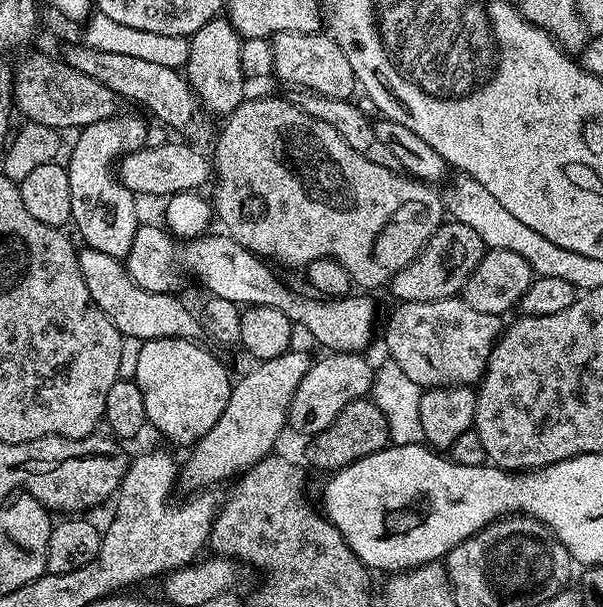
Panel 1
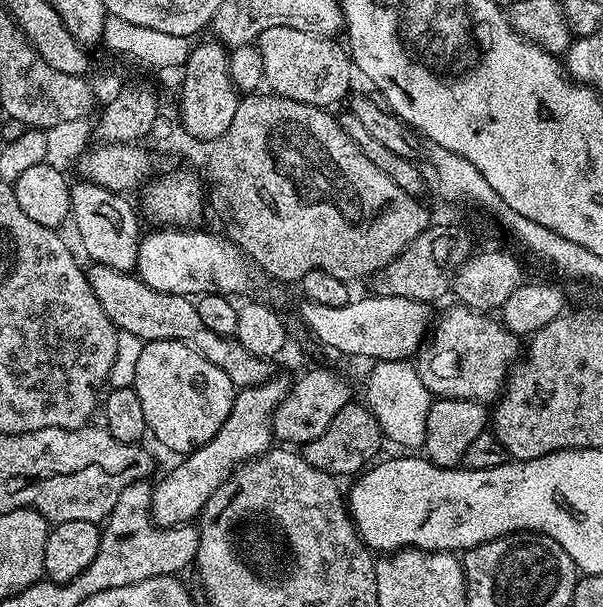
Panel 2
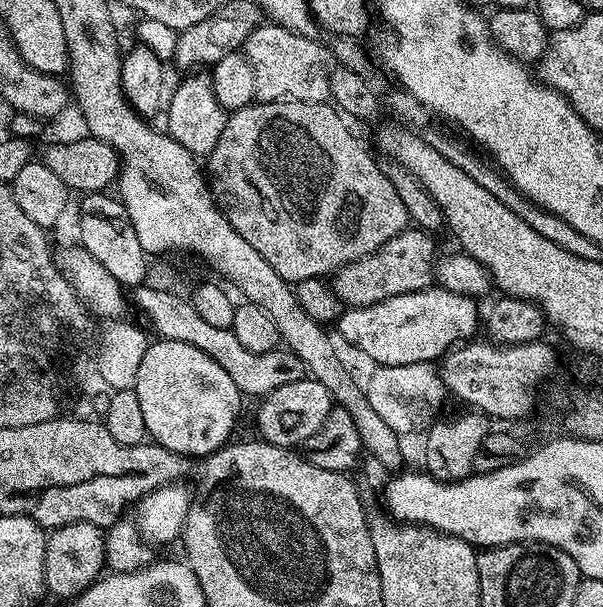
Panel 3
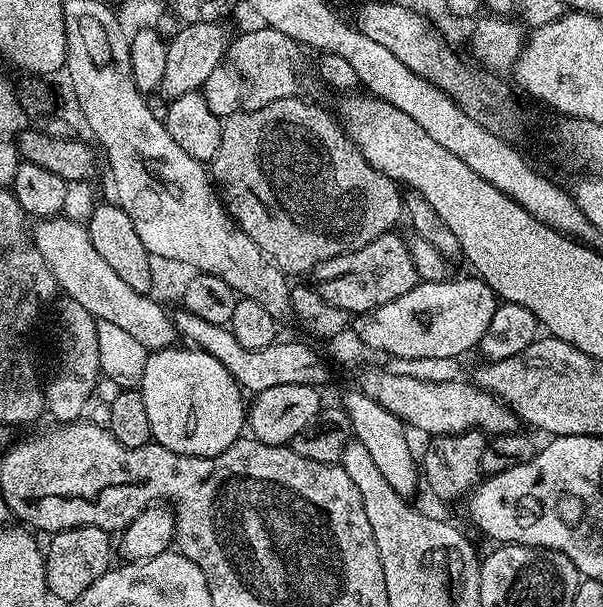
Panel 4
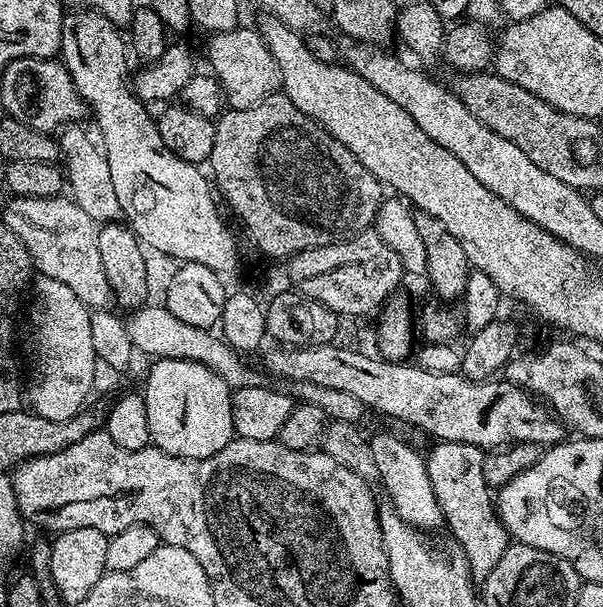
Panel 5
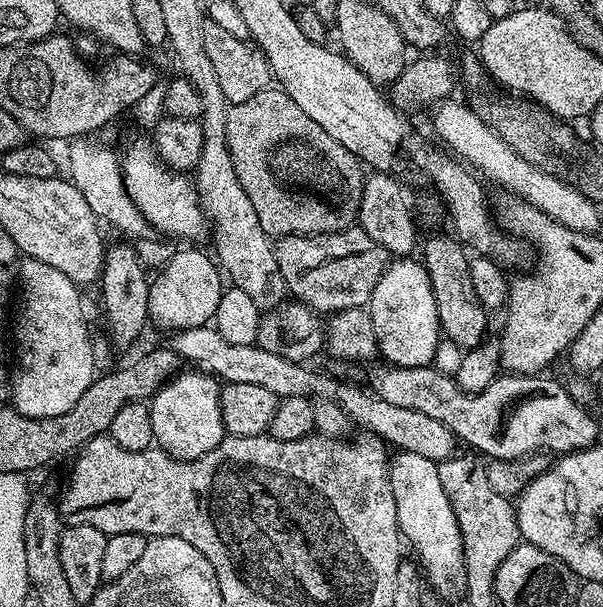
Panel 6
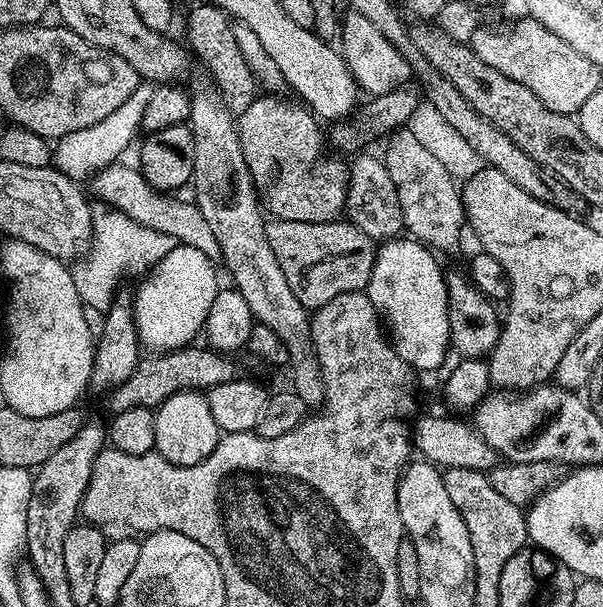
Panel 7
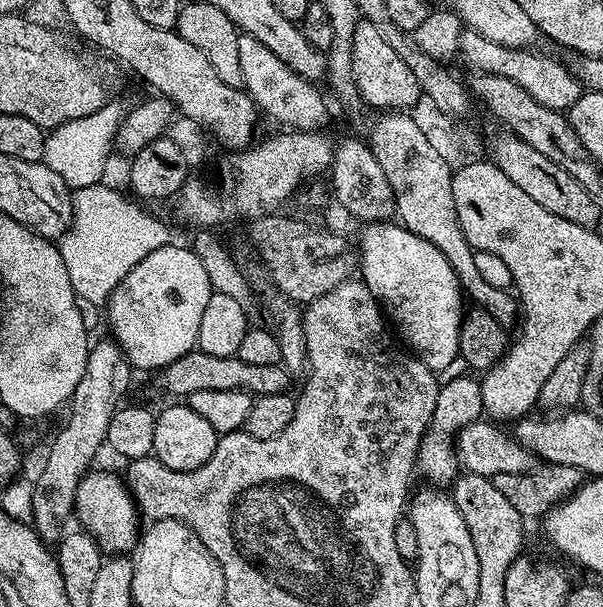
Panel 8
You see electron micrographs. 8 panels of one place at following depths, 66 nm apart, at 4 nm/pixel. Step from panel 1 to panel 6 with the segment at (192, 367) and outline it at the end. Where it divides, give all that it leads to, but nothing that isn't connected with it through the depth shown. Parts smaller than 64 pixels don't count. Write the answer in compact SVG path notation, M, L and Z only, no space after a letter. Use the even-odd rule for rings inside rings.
M201 370L181 371L157 390L150 401L154 441L175 460L197 460L214 450L225 438L220 389L215 376Z

